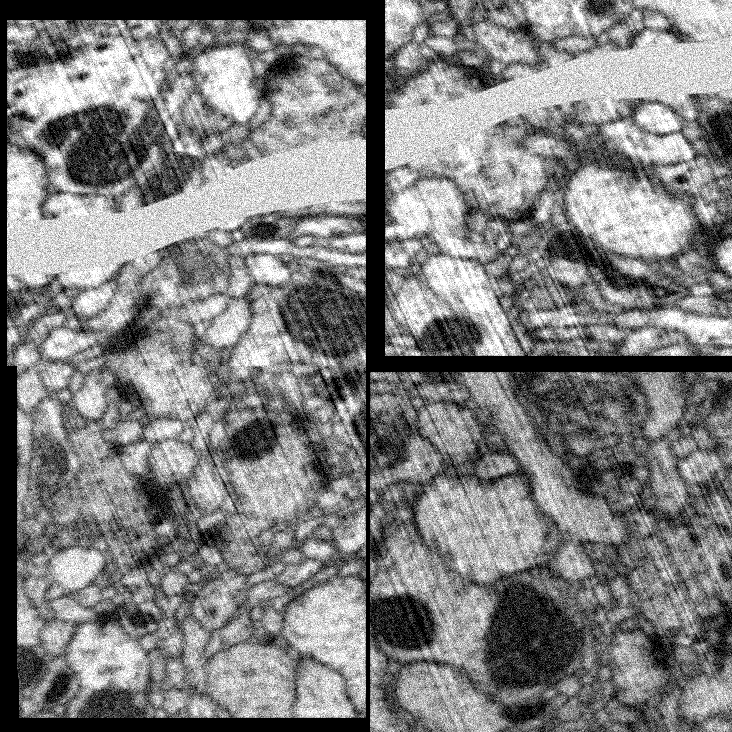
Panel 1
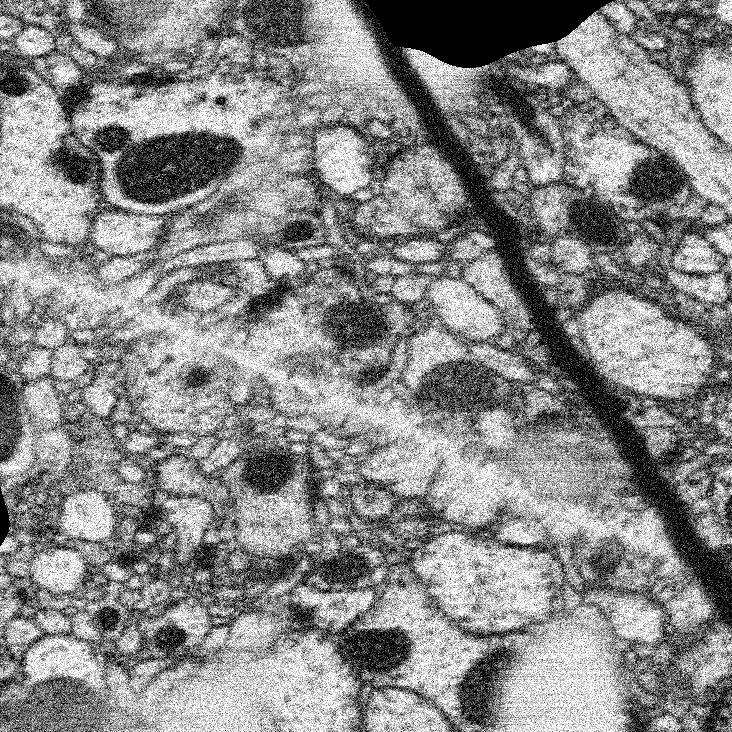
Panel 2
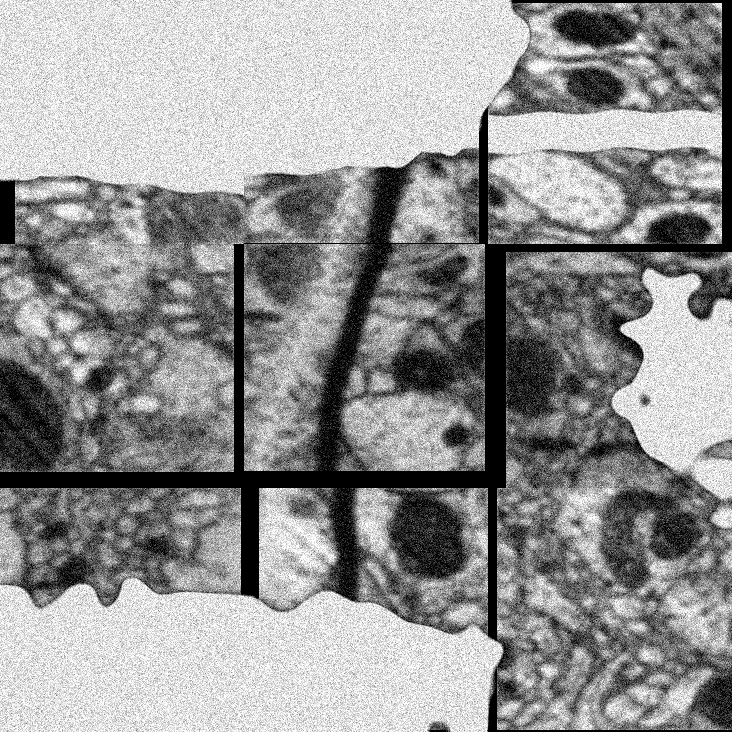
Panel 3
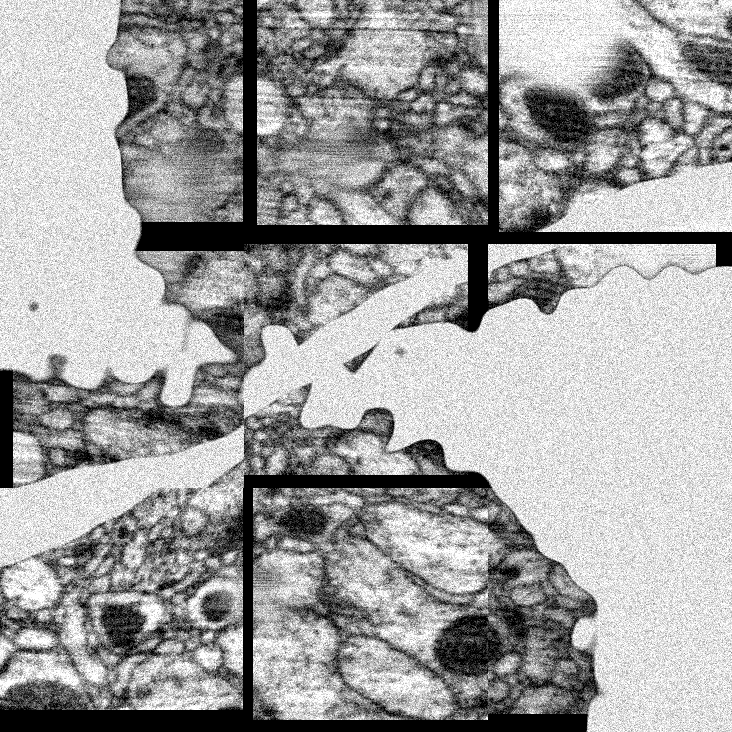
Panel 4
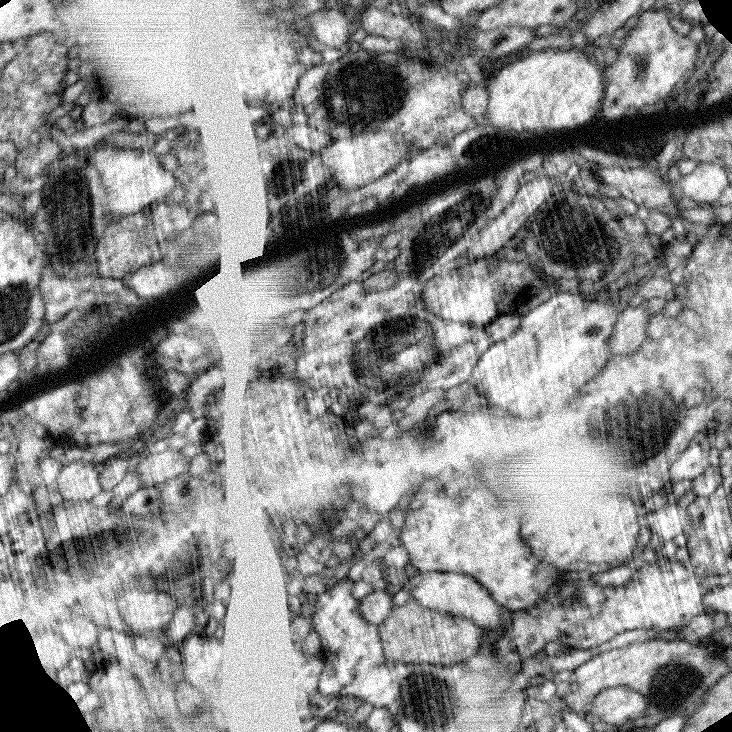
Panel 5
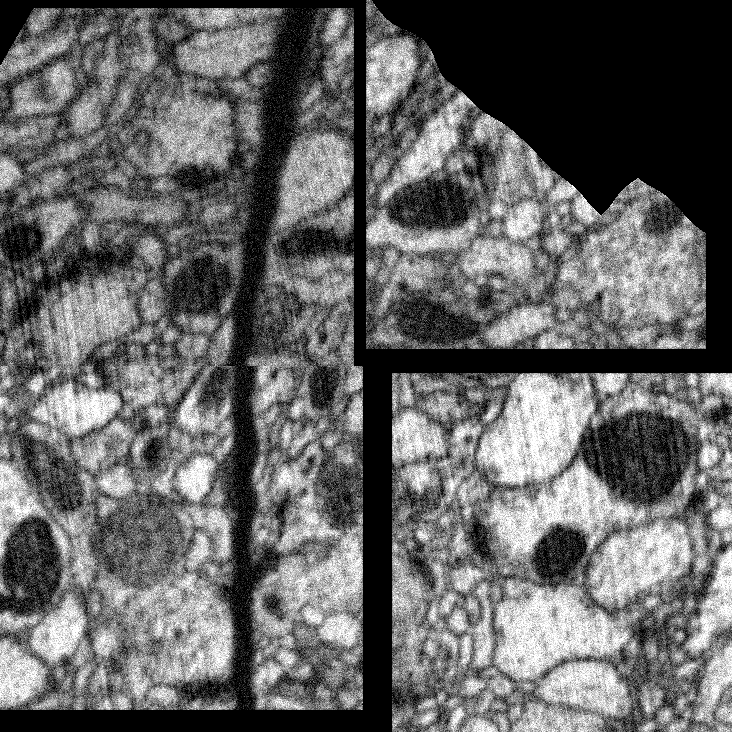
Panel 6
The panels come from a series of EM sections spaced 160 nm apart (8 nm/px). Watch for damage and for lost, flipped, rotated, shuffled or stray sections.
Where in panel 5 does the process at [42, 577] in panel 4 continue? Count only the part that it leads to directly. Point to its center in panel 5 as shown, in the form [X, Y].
[141, 611]

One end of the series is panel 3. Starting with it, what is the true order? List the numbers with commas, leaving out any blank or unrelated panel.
3, 5, 6, 1, 2, 4

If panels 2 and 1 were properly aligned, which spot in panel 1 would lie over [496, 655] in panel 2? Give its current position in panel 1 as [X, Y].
[515, 612]

